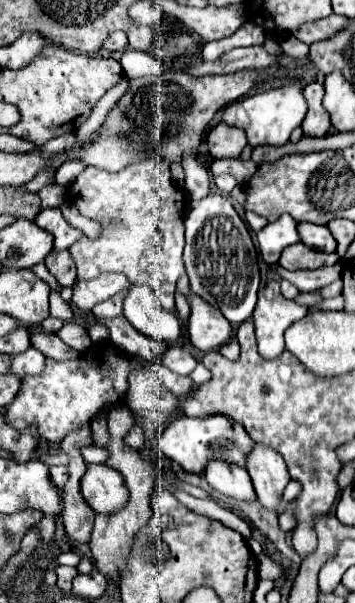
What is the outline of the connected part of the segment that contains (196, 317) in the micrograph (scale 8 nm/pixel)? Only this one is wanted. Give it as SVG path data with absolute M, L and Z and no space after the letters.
M191 296L191 318L189 318L189 338L191 344L201 352L211 352L221 348L231 338L231 324L215 306L203 302L199 296Z

